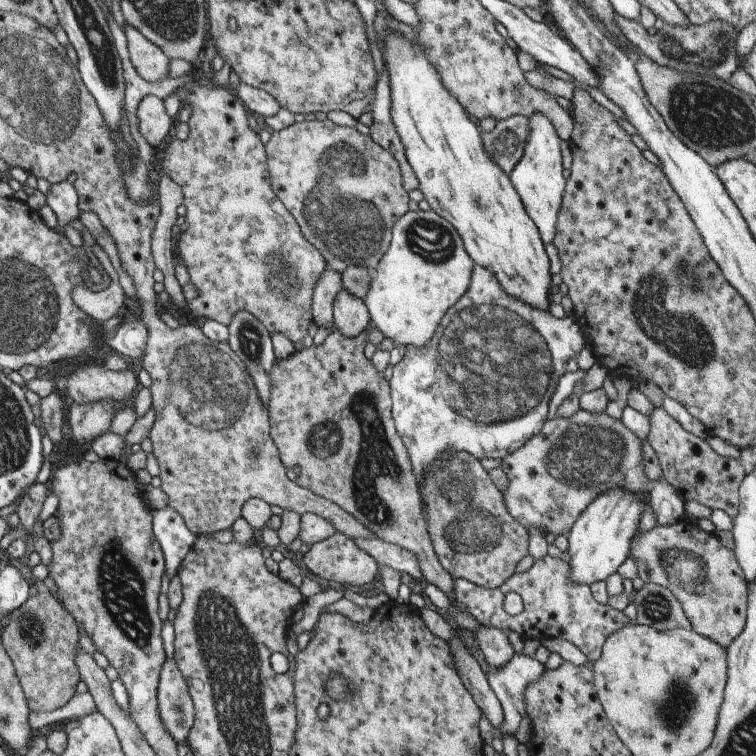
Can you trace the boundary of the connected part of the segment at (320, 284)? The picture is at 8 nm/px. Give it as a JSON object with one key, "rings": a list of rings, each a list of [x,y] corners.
{"rings":[[[327,266],[313,289],[311,308],[313,321],[318,327],[335,328],[333,303],[342,288],[341,274]]]}

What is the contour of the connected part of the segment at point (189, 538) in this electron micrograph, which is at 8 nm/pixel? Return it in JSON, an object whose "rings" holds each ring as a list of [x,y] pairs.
{"rings":[[[171,507],[152,512],[153,532],[163,551],[165,572],[172,579],[178,573],[186,554],[193,548],[197,536],[190,532],[185,519]]]}

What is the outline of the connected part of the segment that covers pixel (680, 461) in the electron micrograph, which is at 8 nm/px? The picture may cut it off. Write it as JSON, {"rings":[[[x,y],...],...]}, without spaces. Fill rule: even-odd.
{"rings":[[[662,406],[654,408],[648,418],[651,428],[647,441],[658,456],[663,476],[678,490],[683,501],[695,500],[733,520],[739,512],[739,487],[747,476],[740,460],[716,454],[706,440],[686,432]]]}

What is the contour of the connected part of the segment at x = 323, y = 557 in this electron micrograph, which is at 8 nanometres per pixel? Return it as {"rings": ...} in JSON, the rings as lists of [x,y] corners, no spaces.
{"rings":[[[336,531],[324,541],[313,543],[310,550],[304,555],[300,555],[300,563],[307,568],[310,573],[318,576],[325,583],[330,581],[339,584],[339,587],[358,589],[360,586],[370,584],[375,578],[377,570],[377,561],[361,550],[355,540]]]}

